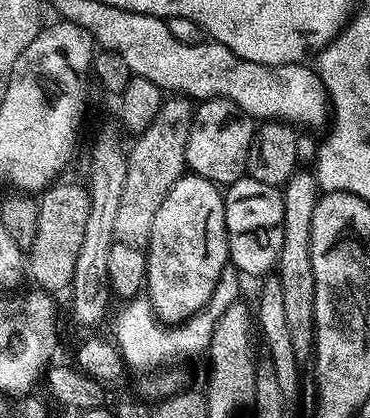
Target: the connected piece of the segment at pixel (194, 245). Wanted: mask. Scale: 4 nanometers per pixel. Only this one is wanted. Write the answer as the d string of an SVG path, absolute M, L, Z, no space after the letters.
M195 174L181 176L178 182L174 182L174 186L170 186L170 194L166 194L162 206L158 206L158 214L154 214L154 226L150 226L146 293L148 292L147 303L150 305L152 315L164 326L183 324L195 312L201 312L206 302L210 302L220 276L229 264L224 197L221 189L206 178Z

